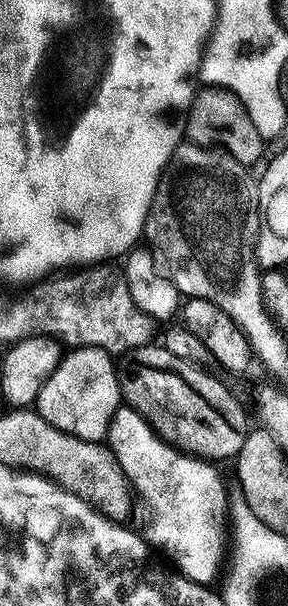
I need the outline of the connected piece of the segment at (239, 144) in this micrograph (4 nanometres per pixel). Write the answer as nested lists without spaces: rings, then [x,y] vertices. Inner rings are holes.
[[[204,87],[197,92],[186,118],[186,137],[191,144],[201,147],[221,145],[240,165],[261,164],[260,156],[264,153],[266,142],[258,135],[258,127],[242,107],[240,100],[233,97],[226,89]]]

